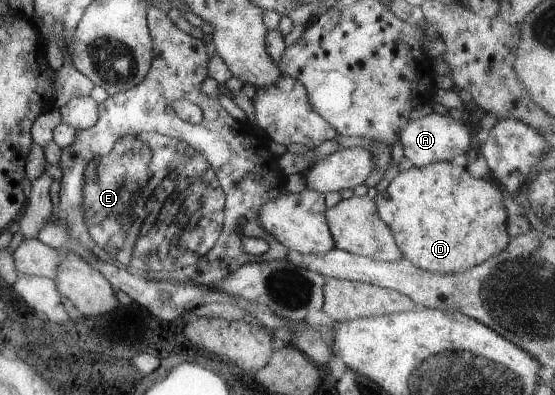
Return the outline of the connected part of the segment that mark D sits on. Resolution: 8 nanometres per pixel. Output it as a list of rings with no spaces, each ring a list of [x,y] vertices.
[[[451,161],[403,170],[385,191],[377,193],[374,201],[381,220],[393,231],[403,258],[430,273],[463,272],[504,251],[511,240],[506,227],[508,212],[499,184],[491,177],[478,179],[466,167],[453,165]]]

